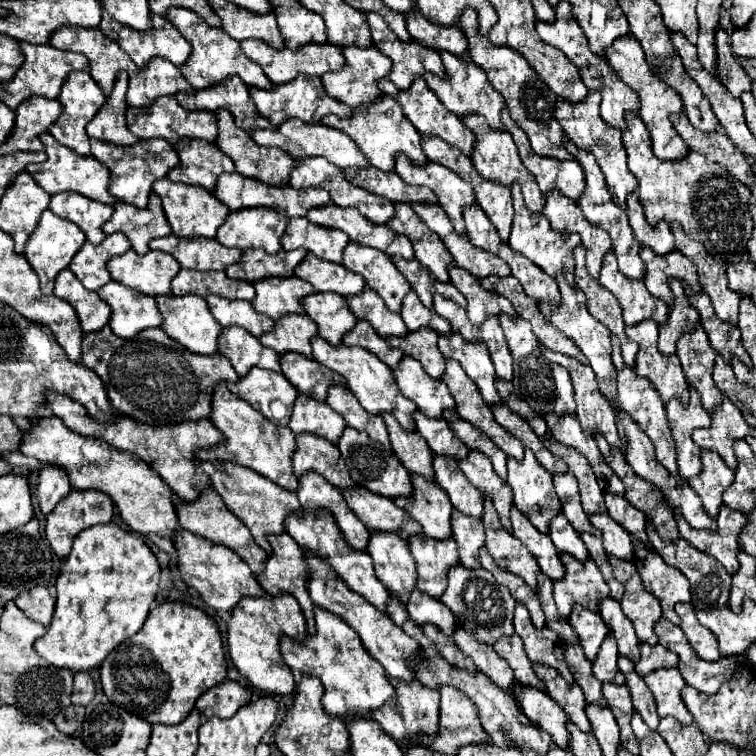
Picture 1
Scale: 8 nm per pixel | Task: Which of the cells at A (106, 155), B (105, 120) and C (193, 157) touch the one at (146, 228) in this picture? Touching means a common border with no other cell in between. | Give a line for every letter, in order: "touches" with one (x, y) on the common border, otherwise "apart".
A: touches (134, 205)
B: apart
C: apart

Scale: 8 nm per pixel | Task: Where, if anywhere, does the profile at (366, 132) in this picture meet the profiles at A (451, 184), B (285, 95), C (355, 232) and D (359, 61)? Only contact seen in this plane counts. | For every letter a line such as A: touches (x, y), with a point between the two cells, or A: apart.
A: touches (409, 161)
B: touches (337, 116)
C: apart
D: touches (367, 105)

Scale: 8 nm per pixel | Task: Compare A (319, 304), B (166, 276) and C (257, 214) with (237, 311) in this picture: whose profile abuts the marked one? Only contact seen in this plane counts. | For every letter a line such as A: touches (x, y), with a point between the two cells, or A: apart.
A: apart
B: apart
C: apart

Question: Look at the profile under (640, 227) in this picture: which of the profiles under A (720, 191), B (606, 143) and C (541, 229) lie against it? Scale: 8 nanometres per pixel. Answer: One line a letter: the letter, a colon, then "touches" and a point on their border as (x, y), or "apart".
A: touches (645, 216)
B: touches (626, 197)
C: apart

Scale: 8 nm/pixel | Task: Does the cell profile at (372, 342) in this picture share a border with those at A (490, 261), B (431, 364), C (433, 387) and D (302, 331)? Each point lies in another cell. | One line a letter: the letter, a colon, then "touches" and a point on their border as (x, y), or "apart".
A: apart
B: touches (393, 346)
C: touches (398, 362)
D: apart

